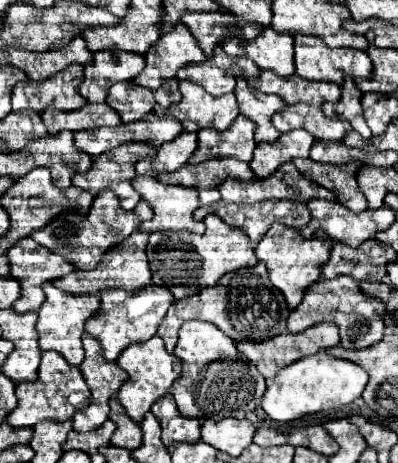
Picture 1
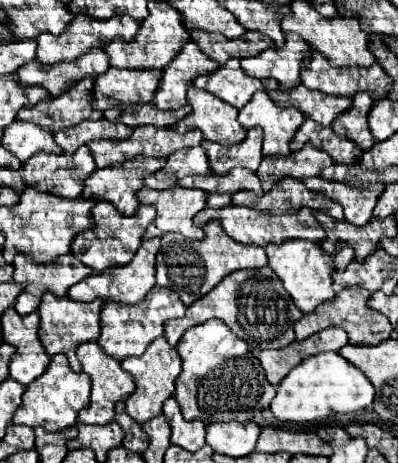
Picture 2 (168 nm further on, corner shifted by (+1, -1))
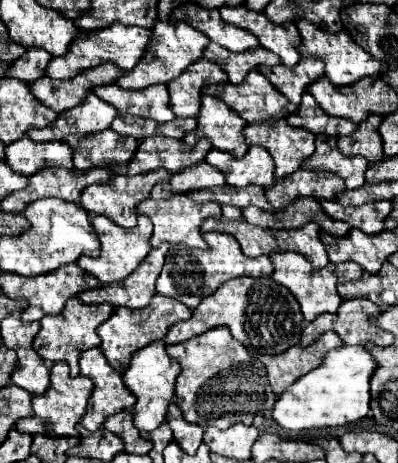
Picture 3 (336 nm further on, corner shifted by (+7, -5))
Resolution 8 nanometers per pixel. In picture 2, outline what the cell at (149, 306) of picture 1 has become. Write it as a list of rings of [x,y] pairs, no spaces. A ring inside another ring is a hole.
[[[154,287],[140,303],[134,305],[124,305],[124,303],[104,303],[102,313],[100,313],[100,325],[102,325],[102,333],[96,339],[96,343],[104,349],[106,355],[122,361],[130,355],[142,355],[146,351],[146,347],[162,335],[164,331],[164,323],[168,319],[176,319],[182,317],[186,311],[184,303],[180,301],[180,297],[170,291],[168,287]]]

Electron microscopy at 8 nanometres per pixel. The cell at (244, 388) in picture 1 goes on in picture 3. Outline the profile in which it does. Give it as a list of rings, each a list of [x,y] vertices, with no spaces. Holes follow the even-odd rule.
[[[214,327],[186,343],[168,345],[166,353],[182,367],[176,379],[174,403],[182,409],[188,423],[228,429],[234,423],[244,423],[246,417],[270,413],[278,399],[268,383],[262,361],[254,361],[248,349],[232,339],[228,327]]]

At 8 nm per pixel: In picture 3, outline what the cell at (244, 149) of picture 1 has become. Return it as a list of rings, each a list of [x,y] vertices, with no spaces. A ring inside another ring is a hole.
[[[250,147],[242,159],[236,159],[226,151],[212,149],[206,161],[218,171],[222,171],[226,183],[234,187],[246,187],[248,183],[270,187],[274,183],[272,155],[268,155],[264,147]]]

